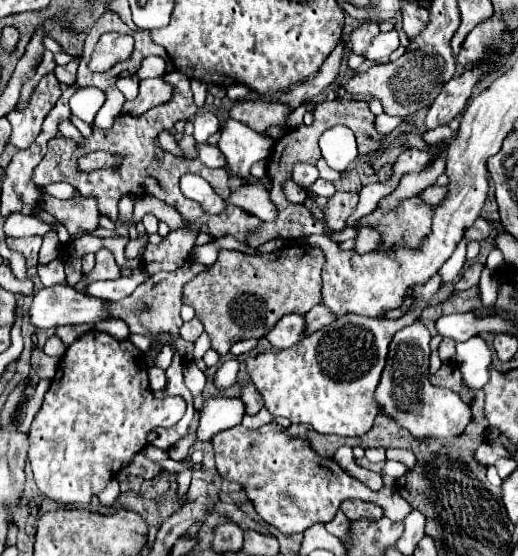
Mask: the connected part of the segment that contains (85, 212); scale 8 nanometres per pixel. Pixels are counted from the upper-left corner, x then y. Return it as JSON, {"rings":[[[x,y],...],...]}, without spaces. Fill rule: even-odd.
{"rings":[[[44,194],[38,206],[50,212],[60,224],[64,224],[70,236],[80,236],[98,230],[100,212],[94,196],[74,196],[70,200],[58,200]]]}

